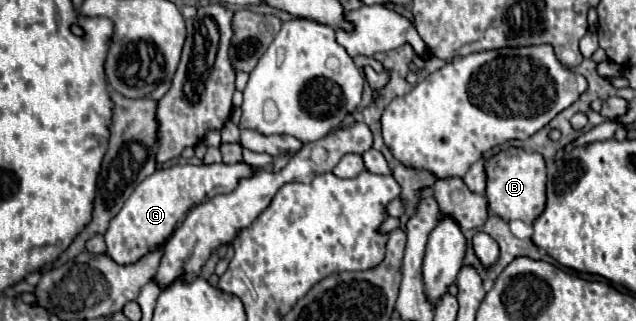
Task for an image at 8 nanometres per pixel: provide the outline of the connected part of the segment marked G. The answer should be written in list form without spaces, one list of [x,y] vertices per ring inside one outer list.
[[[236,163],[236,165],[174,165],[166,169],[156,169],[152,175],[148,175],[128,197],[120,213],[112,219],[112,225],[106,231],[106,245],[108,245],[108,255],[120,263],[128,265],[132,261],[138,261],[152,249],[162,247],[168,237],[184,223],[186,215],[210,201],[214,195],[220,193],[230,193],[242,177],[250,177],[254,169],[246,163]]]

